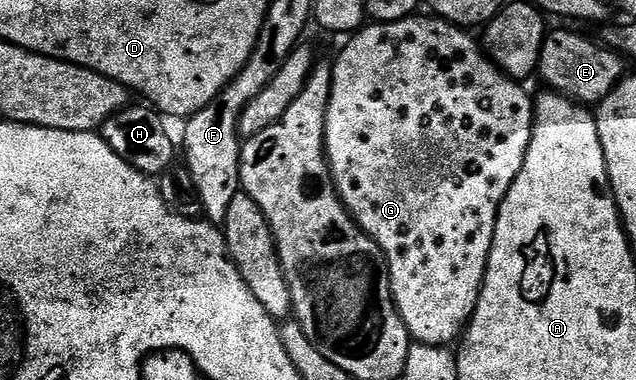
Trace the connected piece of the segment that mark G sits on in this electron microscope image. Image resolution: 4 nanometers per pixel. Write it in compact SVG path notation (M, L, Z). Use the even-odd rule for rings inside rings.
M437 17L418 18L401 19L395 23L371 22L345 40L346 48L339 53L338 60L332 63L334 84L326 110L326 160L330 163L334 190L338 192L346 210L386 254L386 262L390 264L390 288L394 294L394 304L398 306L400 317L410 331L411 340L433 347L445 347L463 334L466 324L474 316L492 249L492 237L496 233L496 217L508 189L512 189L512 181L516 181L516 173L520 173L524 165L524 157L532 141L535 100L532 95L530 99L519 80L510 78L492 62L479 40L470 36L473 34L469 30Z

